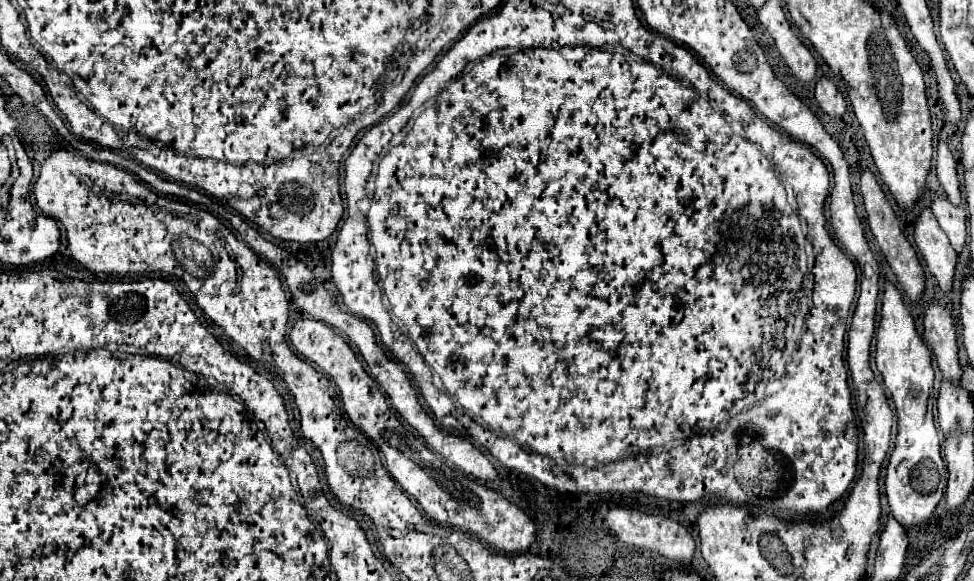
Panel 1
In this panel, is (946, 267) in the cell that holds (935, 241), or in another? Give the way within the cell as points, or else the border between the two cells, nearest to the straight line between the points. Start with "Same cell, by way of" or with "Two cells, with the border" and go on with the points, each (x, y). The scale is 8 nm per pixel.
Same cell, by way of (941, 254)

